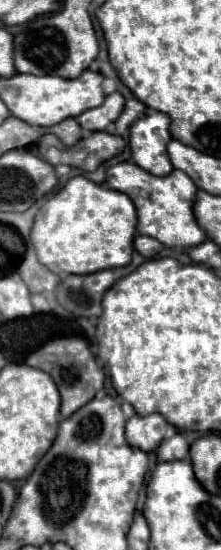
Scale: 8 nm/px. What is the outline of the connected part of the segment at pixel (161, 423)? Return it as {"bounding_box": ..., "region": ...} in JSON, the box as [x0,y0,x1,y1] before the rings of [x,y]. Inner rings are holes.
{"bounding_box":[126,414,177,452],"region":[[[134,414],[126,422],[126,440],[134,448],[144,452],[154,452],[160,446],[160,440],[174,435],[177,429],[169,424],[160,414],[138,416]]]}

